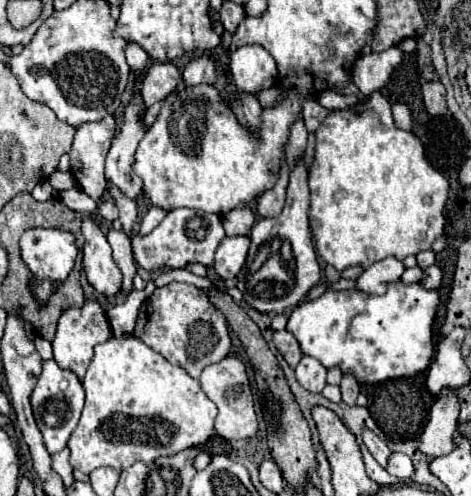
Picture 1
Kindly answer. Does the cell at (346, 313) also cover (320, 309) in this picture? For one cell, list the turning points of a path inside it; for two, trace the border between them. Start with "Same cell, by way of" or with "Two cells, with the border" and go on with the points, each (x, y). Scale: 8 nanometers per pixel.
Same cell, by way of (333, 313)

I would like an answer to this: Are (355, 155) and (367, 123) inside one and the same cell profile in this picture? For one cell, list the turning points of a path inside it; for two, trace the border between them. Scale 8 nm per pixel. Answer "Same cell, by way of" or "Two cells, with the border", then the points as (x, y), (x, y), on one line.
Same cell, by way of (357, 159)

